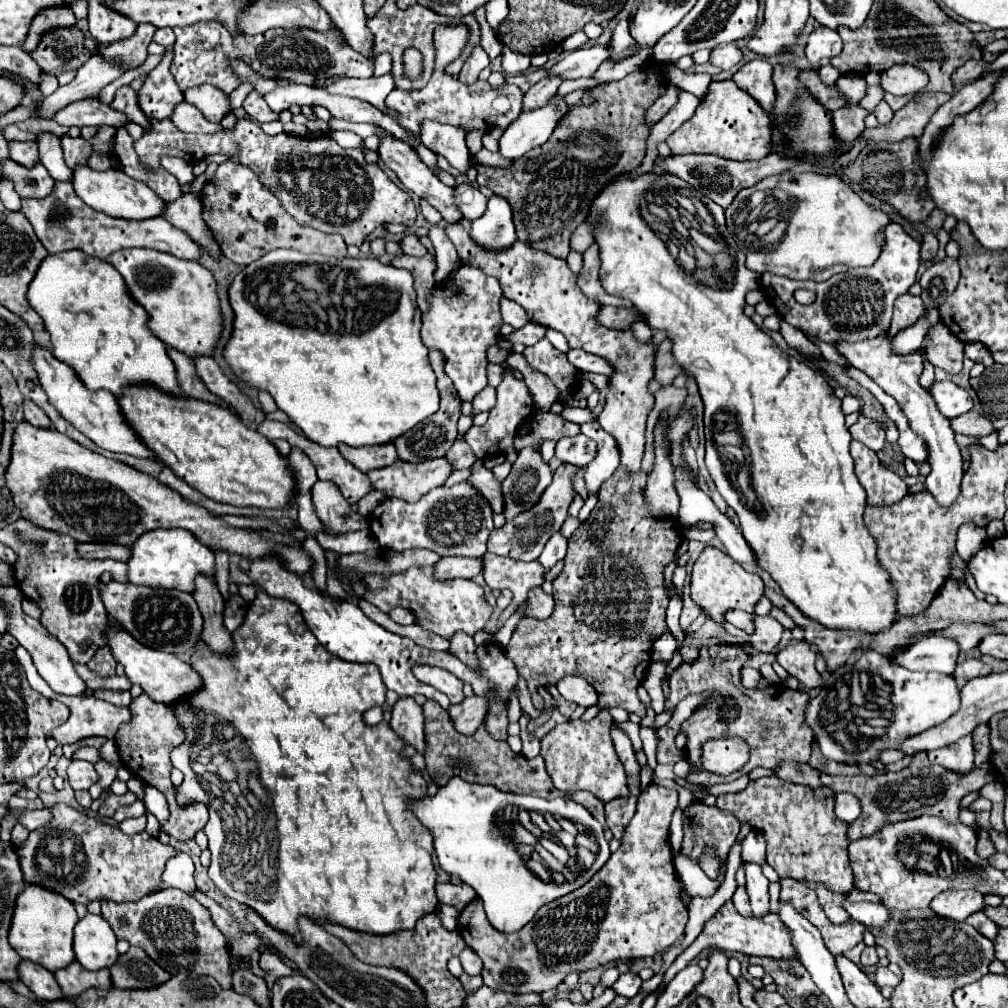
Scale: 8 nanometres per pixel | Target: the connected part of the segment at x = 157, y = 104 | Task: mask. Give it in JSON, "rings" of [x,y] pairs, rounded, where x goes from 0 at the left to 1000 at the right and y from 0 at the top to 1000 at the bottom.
{"rings":[[[166,52],[161,61],[145,75],[141,89],[137,89],[137,105],[147,117],[169,117],[173,105],[183,99],[181,89],[173,77],[169,77],[169,65],[173,54]]]}

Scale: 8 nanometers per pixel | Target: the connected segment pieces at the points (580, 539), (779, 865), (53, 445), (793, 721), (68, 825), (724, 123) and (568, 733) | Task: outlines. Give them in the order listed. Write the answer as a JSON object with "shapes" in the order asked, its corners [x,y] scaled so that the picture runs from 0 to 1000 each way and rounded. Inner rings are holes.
{"shapes":[[[[613,464],[613,466],[605,472],[605,476],[601,476],[601,478],[597,480],[597,484],[595,484],[595,488],[593,488],[593,500],[589,502],[589,506],[587,506],[587,510],[583,512],[583,516],[577,518],[575,524],[565,532],[565,536],[563,536],[563,548],[562,548],[562,552],[560,552],[560,563],[558,563],[558,567],[552,571],[552,575],[548,577],[548,581],[550,581],[550,607],[548,607],[548,611],[542,613],[542,615],[534,615],[534,613],[524,613],[524,611],[520,611],[520,613],[514,617],[514,621],[512,621],[510,629],[508,629],[506,639],[502,641],[502,651],[512,659],[514,669],[516,669],[526,681],[530,681],[530,683],[546,681],[546,679],[552,679],[552,677],[554,677],[556,673],[560,673],[562,669],[575,669],[575,671],[581,673],[581,675],[589,681],[589,685],[593,687],[593,700],[639,700],[639,698],[635,696],[635,692],[633,692],[631,683],[637,679],[639,669],[641,669],[641,663],[643,663],[643,659],[645,659],[645,643],[647,643],[645,633],[653,633],[653,631],[661,625],[659,613],[661,613],[663,593],[661,593],[661,585],[659,585],[659,581],[657,581],[657,567],[659,567],[659,563],[661,563],[661,550],[663,550],[663,558],[667,558],[667,556],[669,556],[669,546],[671,546],[673,540],[677,538],[677,530],[673,528],[673,526],[675,526],[675,520],[673,520],[671,516],[653,518],[653,516],[649,516],[649,514],[639,506],[639,494],[637,494],[637,484],[639,484],[639,480],[641,480],[641,470],[639,470],[637,466],[635,466],[633,470],[627,470],[627,472],[625,472],[625,470],[621,470],[621,466],[617,466],[617,464]],[[635,603],[637,603],[637,607],[641,607],[643,611],[637,613],[637,615],[633,615],[633,617],[627,617],[627,615],[635,609]]],[[[764,770],[744,776],[736,786],[714,790],[710,800],[724,804],[724,794],[730,796],[730,812],[734,815],[744,815],[748,823],[758,827],[762,837],[762,857],[774,871],[784,869],[817,877],[823,885],[831,887],[841,887],[847,881],[841,857],[841,817],[827,810],[827,786],[823,782],[804,784],[802,780]]],[[[28,419],[16,423],[10,460],[6,464],[6,482],[24,514],[48,526],[67,530],[75,538],[113,538],[129,542],[139,530],[153,524],[185,524],[200,540],[222,544],[248,556],[274,548],[286,565],[300,571],[310,562],[310,556],[300,544],[276,542],[246,526],[230,524],[212,514],[204,504],[183,496],[155,474],[125,462],[123,458],[85,446],[54,425],[36,425]]],[[[708,639],[708,641],[698,641],[692,647],[692,653],[688,657],[679,657],[667,665],[663,671],[663,681],[665,688],[659,696],[659,704],[669,706],[671,698],[679,694],[683,688],[694,688],[694,687],[708,687],[696,700],[692,700],[683,714],[675,718],[675,724],[681,728],[681,742],[679,750],[685,758],[681,776],[685,778],[716,778],[716,776],[726,776],[734,771],[734,768],[742,768],[748,762],[768,762],[772,756],[802,756],[804,752],[804,742],[808,728],[806,724],[798,718],[798,698],[804,692],[802,687],[796,685],[786,685],[778,683],[776,679],[766,679],[762,683],[752,683],[752,685],[742,685],[736,679],[736,661],[746,653],[744,651],[744,641],[742,639]],[[752,714],[764,718],[764,720],[774,720],[776,724],[766,726],[766,730],[756,730],[752,724]],[[704,732],[736,732],[744,740],[744,754],[740,760],[728,768],[722,768],[716,772],[714,768],[704,768],[702,764],[696,764],[696,738]]],[[[54,798],[52,808],[54,813],[42,819],[42,823],[30,825],[30,853],[20,853],[20,859],[26,875],[60,885],[69,895],[139,893],[157,881],[163,857],[175,845],[145,825],[127,829],[119,821],[101,817],[65,798]],[[77,849],[83,849],[83,853],[77,855]]],[[[726,79],[706,81],[702,93],[696,97],[688,115],[681,119],[661,143],[669,153],[710,153],[726,159],[754,159],[762,153],[766,143],[766,117]]],[[[593,708],[585,716],[577,714],[563,714],[550,720],[542,730],[538,730],[538,752],[542,754],[544,768],[554,784],[567,788],[575,784],[583,784],[593,790],[597,796],[605,796],[609,792],[617,792],[623,788],[621,764],[609,744],[607,732],[607,712]]]]}

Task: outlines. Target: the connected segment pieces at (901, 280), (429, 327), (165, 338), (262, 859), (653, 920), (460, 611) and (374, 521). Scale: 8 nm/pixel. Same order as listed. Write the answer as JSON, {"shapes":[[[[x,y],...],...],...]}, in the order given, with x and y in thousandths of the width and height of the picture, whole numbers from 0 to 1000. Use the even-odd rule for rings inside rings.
{"shapes":[[[[885,220],[883,224],[875,226],[875,236],[875,254],[871,254],[871,260],[867,260],[867,264],[839,268],[835,272],[827,272],[827,276],[821,276],[819,280],[792,280],[760,270],[754,274],[754,288],[758,290],[760,298],[772,308],[776,317],[796,327],[802,335],[812,335],[821,341],[847,341],[879,331],[885,317],[887,298],[893,292],[899,292],[901,286],[909,280],[913,240],[901,234],[893,222]],[[792,286],[810,290],[810,300],[804,304],[792,302],[786,294]]],[[[458,262],[444,284],[431,286],[427,292],[427,310],[419,313],[419,337],[425,345],[438,347],[442,355],[440,367],[448,375],[458,397],[468,397],[478,385],[484,383],[482,345],[496,333],[496,296],[498,288],[494,278],[462,262]]],[[[123,246],[109,252],[107,260],[121,272],[129,292],[147,310],[147,325],[163,341],[187,351],[208,351],[218,327],[218,300],[214,294],[214,278],[206,266],[194,258],[179,258],[165,250],[147,246]]],[[[256,587],[252,597],[246,601],[240,621],[230,627],[230,639],[230,647],[212,649],[204,637],[198,637],[190,649],[188,661],[200,671],[200,681],[192,688],[169,698],[169,704],[173,710],[177,710],[177,716],[183,720],[181,724],[185,728],[181,740],[171,744],[171,758],[183,768],[183,774],[177,780],[177,796],[183,798],[187,794],[196,794],[208,804],[208,813],[202,819],[202,827],[208,835],[206,841],[210,845],[210,857],[206,861],[208,873],[224,889],[248,899],[250,903],[256,903],[256,907],[264,911],[268,919],[284,923],[294,931],[298,929],[294,919],[296,909],[337,915],[337,919],[367,927],[409,923],[419,907],[433,905],[435,899],[431,885],[433,863],[429,857],[429,829],[403,800],[403,792],[423,790],[423,774],[415,764],[411,764],[407,752],[397,750],[397,746],[403,742],[403,736],[395,734],[395,728],[391,728],[385,718],[365,720],[359,712],[365,702],[381,696],[383,681],[375,669],[375,663],[371,659],[353,659],[333,653],[313,635],[292,597],[270,593],[262,587]]],[[[645,776],[633,790],[631,808],[619,823],[615,841],[605,853],[573,883],[552,891],[550,895],[536,901],[536,905],[514,925],[498,927],[482,911],[476,891],[470,891],[454,911],[454,925],[458,927],[464,940],[468,940],[480,954],[478,970],[488,982],[506,986],[540,984],[552,980],[563,966],[593,960],[611,952],[629,952],[649,948],[663,942],[677,927],[683,915],[683,903],[673,891],[673,875],[667,857],[667,845],[663,835],[663,819],[667,806],[673,800],[673,786],[659,782],[657,778]]],[[[429,562],[425,563],[407,563],[401,569],[387,571],[385,575],[375,573],[375,571],[363,571],[363,595],[375,601],[381,607],[387,607],[393,601],[407,603],[413,609],[413,617],[440,633],[446,633],[450,627],[462,627],[470,629],[480,623],[480,617],[484,615],[488,603],[480,595],[480,585],[470,579],[468,575],[433,575],[429,573]]],[[[462,478],[448,484],[431,484],[415,498],[383,494],[367,512],[367,524],[379,544],[405,546],[425,544],[437,552],[470,552],[482,548],[482,536],[488,528],[488,506],[484,498]]]]}

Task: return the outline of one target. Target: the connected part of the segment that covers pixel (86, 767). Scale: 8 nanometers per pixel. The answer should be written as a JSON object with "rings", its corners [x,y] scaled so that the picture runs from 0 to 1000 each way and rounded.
{"rings":[[[71,754],[67,760],[67,776],[73,784],[87,784],[97,774],[91,756],[85,754]]]}

